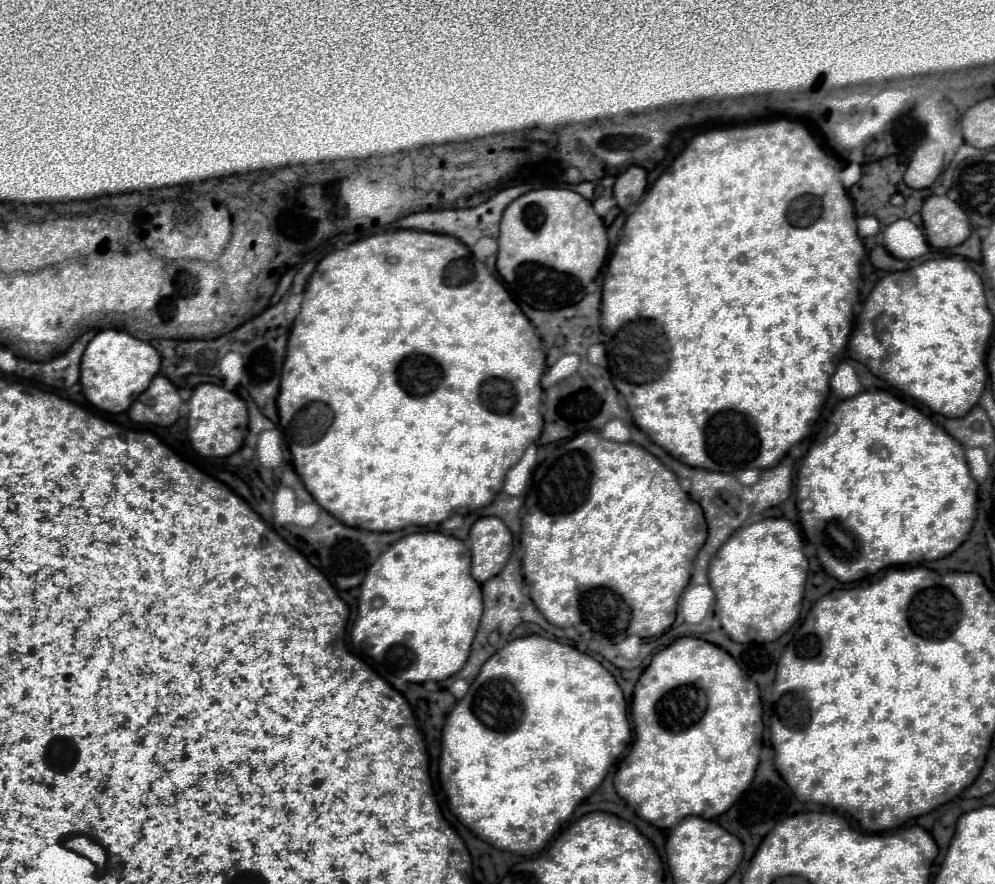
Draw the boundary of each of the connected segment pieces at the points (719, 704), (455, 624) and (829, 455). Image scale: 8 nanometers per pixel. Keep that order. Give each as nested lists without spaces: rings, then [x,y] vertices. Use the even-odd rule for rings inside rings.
[[[681,637],[675,643],[671,643],[669,647],[665,647],[663,651],[659,651],[649,667],[643,671],[643,675],[639,677],[637,685],[635,685],[635,693],[632,695],[630,702],[630,718],[633,719],[634,741],[632,742],[627,756],[623,762],[618,765],[617,773],[615,773],[615,789],[619,793],[619,797],[623,801],[627,801],[627,805],[645,821],[649,821],[651,825],[659,827],[659,829],[667,829],[677,825],[683,817],[689,815],[697,815],[703,819],[715,819],[721,813],[725,813],[741,795],[749,783],[755,777],[755,769],[759,763],[759,751],[761,751],[761,733],[763,733],[763,723],[761,723],[761,699],[759,699],[759,687],[757,683],[737,665],[737,661],[723,651],[721,647],[697,639],[697,637]]]
[[[437,531],[413,533],[393,543],[379,555],[373,567],[369,567],[361,583],[359,615],[351,631],[353,647],[365,651],[385,669],[411,683],[443,681],[457,673],[469,657],[469,649],[483,613],[481,585],[471,577],[469,565],[471,555],[467,543]]]
[[[884,390],[863,391],[851,399],[842,400],[831,414],[826,426],[815,437],[812,445],[803,458],[803,465],[797,473],[797,510],[799,523],[803,529],[803,535],[811,545],[817,549],[817,557],[823,563],[825,571],[829,571],[831,577],[835,577],[841,583],[859,581],[867,575],[875,575],[877,571],[893,565],[909,565],[909,563],[923,563],[923,561],[935,561],[941,557],[951,555],[969,535],[973,521],[975,521],[975,503],[977,503],[977,481],[973,481],[967,461],[965,461],[965,449],[961,443],[957,443],[949,433],[945,433],[933,420],[921,413],[917,407],[904,403]]]

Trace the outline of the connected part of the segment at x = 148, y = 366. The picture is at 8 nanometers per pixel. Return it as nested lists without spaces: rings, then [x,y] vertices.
[[[103,329],[87,345],[81,359],[81,387],[85,397],[107,413],[123,413],[149,387],[161,367],[157,351],[125,331]]]

